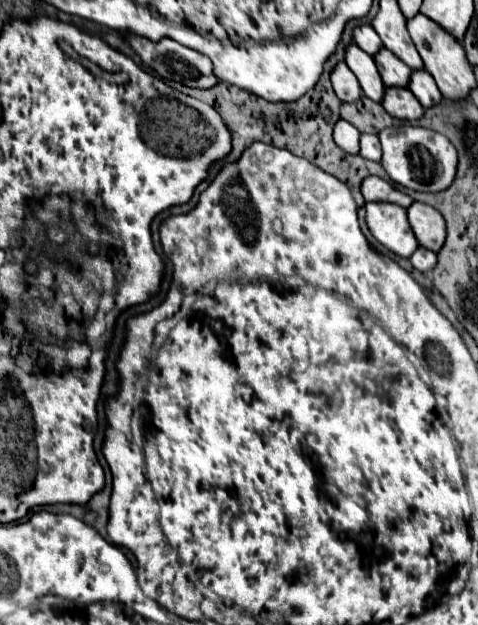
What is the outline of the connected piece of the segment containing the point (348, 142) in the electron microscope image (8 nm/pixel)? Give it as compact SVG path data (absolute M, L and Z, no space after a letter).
M340 119L334 127L334 141L340 149L344 149L350 155L358 155L358 139L360 139L360 131L356 127L352 127L348 121Z

